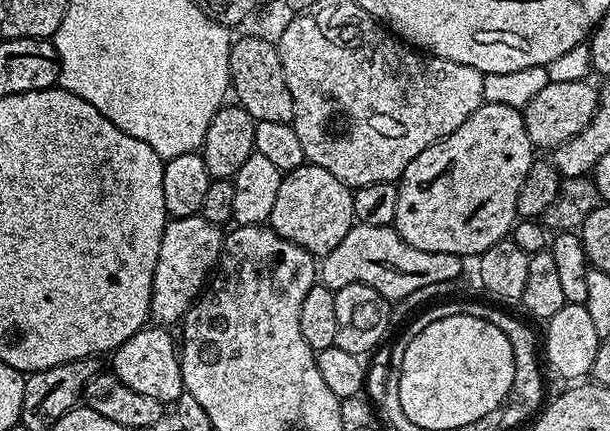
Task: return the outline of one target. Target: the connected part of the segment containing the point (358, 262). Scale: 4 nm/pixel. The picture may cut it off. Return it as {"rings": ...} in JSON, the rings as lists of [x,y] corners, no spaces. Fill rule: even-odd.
{"rings":[[[353,225],[346,236],[342,236],[342,244],[334,248],[334,252],[323,255],[318,266],[319,281],[326,288],[334,292],[346,288],[346,284],[361,282],[370,288],[374,288],[389,300],[405,298],[410,296],[410,292],[418,292],[418,288],[426,288],[426,284],[438,284],[439,282],[455,283],[454,280],[463,272],[464,266],[461,255],[450,252],[422,252],[422,248],[414,248],[402,240],[400,233],[392,226],[362,226]]]}

